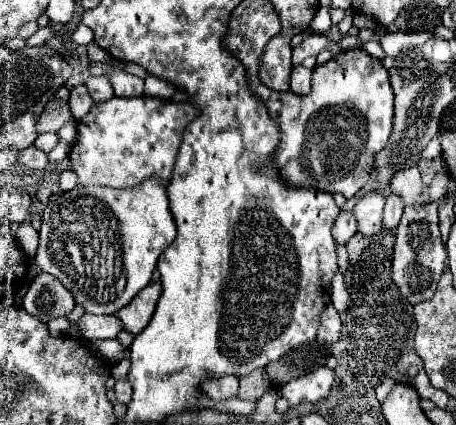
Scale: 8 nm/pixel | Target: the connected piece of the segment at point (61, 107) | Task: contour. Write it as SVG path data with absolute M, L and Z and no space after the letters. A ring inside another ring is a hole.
M60 86L54 96L48 100L40 120L38 120L38 134L44 134L44 132L58 132L66 122L72 120L72 112L70 112L70 104L68 104L68 98L70 98L70 90L66 86Z

